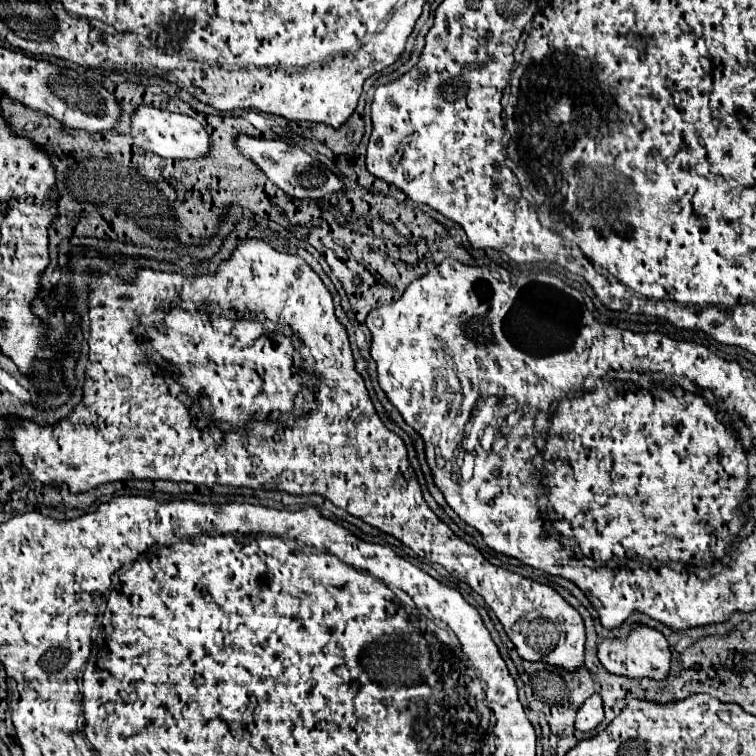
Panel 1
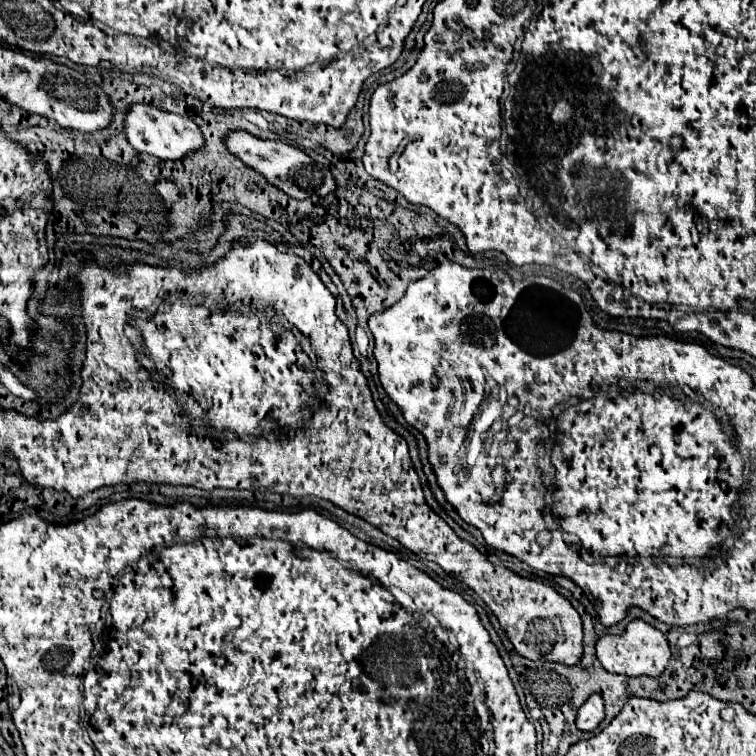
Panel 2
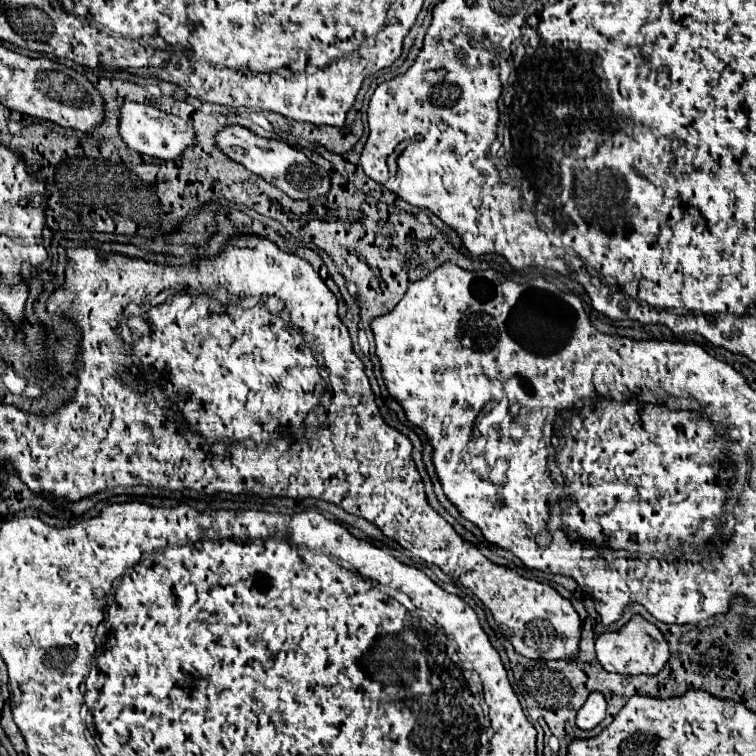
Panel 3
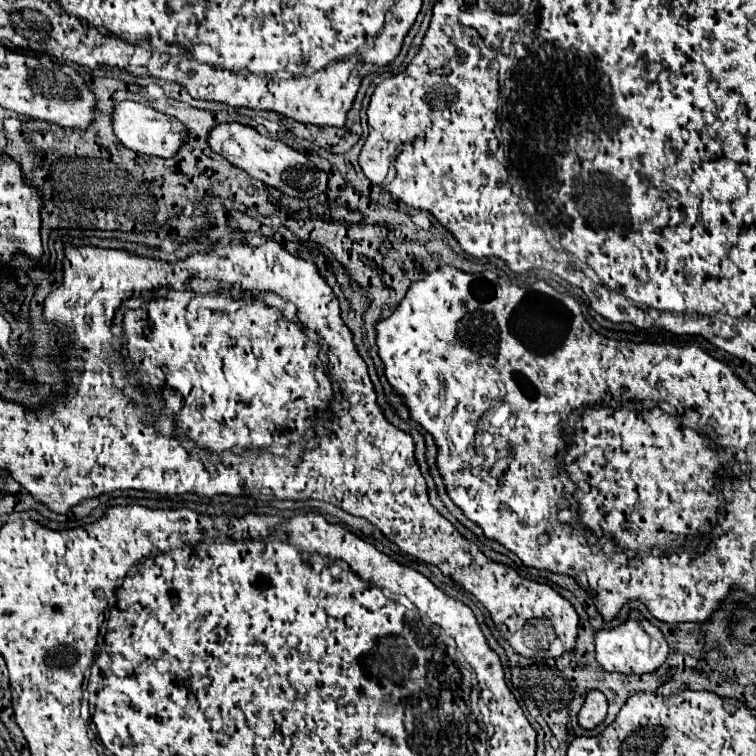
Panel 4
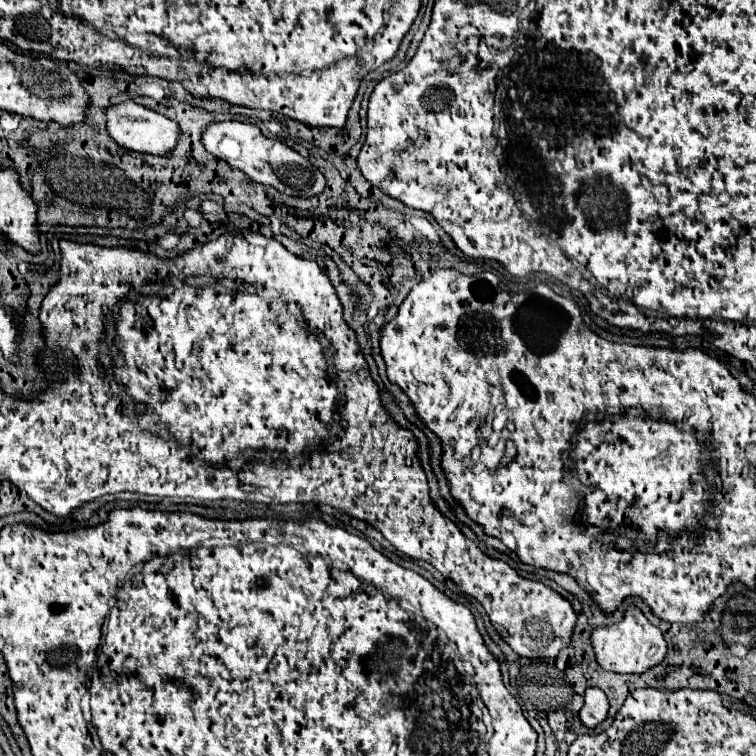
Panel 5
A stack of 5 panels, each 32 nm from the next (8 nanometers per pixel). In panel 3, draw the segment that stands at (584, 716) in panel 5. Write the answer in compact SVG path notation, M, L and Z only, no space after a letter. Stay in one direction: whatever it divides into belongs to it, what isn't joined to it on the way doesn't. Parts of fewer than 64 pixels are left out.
M592 692L588 696L588 700L584 702L584 706L578 710L578 718L576 724L582 730L592 730L594 726L598 726L602 720L606 718L606 700L600 692Z

